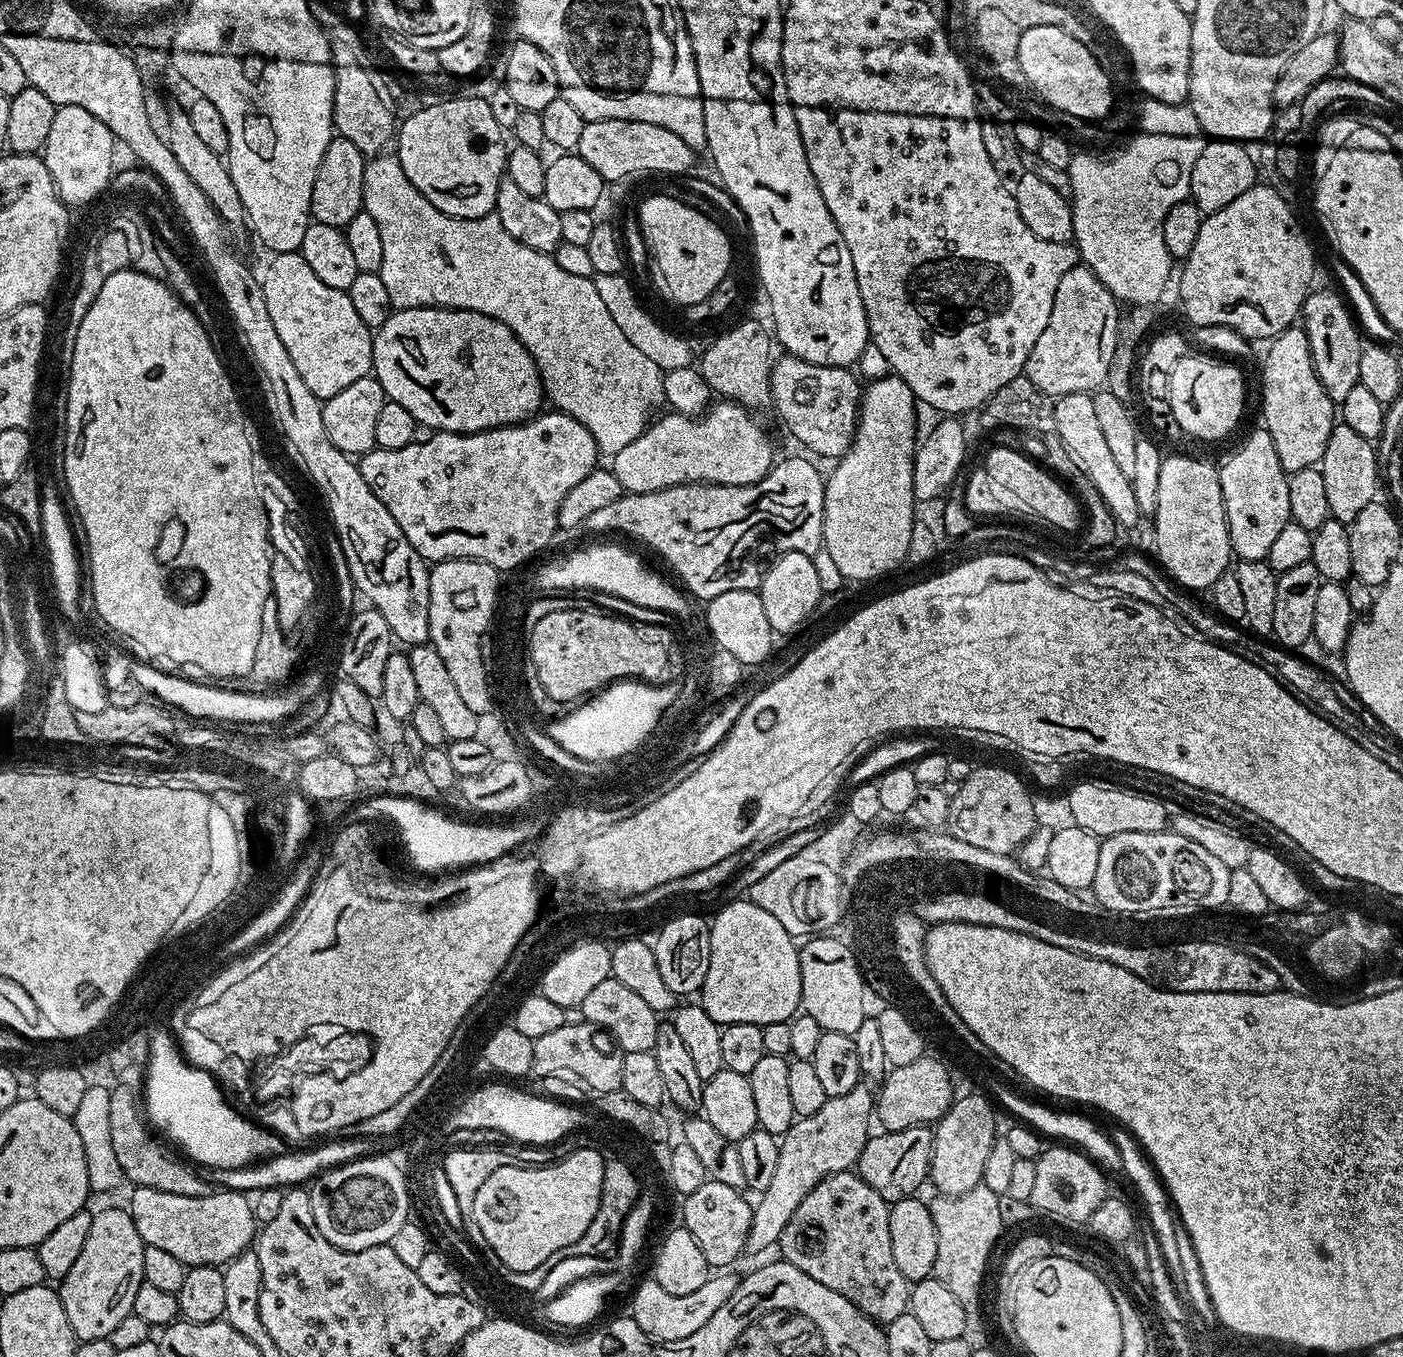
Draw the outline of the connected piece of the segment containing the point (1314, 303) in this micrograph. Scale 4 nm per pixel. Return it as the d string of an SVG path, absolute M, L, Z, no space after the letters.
M1309 291L1302 309L1302 327L1310 342L1314 370L1326 394L1332 401L1339 402L1342 398L1346 398L1346 394L1354 385L1360 383L1358 365L1362 359L1364 344L1362 339L1360 340L1360 332L1356 329L1347 306L1340 301L1339 294L1334 291Z

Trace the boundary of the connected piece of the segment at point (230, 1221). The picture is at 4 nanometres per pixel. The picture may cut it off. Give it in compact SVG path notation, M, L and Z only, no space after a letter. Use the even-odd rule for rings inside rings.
M133 1187L130 1192L130 1211L134 1226L145 1244L158 1246L169 1254L174 1254L178 1262L185 1266L223 1266L229 1264L238 1254L249 1251L258 1232L256 1220L252 1217L252 1206L249 1197L243 1191L212 1190L207 1196L186 1198L186 1194L162 1194L162 1190Z

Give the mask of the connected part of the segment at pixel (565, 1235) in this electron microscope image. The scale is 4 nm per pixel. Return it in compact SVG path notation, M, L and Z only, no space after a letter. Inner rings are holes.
M580 1152L580 1156L572 1156L568 1164L560 1164L560 1168L543 1170L505 1169L495 1171L482 1182L478 1194L474 1194L472 1213L474 1222L478 1222L478 1230L482 1230L484 1243L498 1258L509 1267L509 1270L534 1270L550 1258L562 1246L570 1246L586 1234L586 1226L594 1222L594 1214L598 1210L598 1198L602 1198L602 1170L606 1156L603 1152Z

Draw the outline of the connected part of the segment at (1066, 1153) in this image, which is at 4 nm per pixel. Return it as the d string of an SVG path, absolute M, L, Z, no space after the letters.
M1060 1146L1064 1148L1045 1147L1035 1162L1038 1166L1034 1185L1034 1194L1031 1203L1037 1208L1040 1214L1053 1216L1056 1220L1065 1220L1068 1224L1087 1225L1088 1219L1102 1206L1102 1202L1109 1195L1108 1184L1104 1181L1104 1176L1099 1172L1101 1169L1083 1151L1077 1150L1072 1146Z

